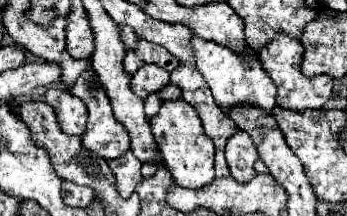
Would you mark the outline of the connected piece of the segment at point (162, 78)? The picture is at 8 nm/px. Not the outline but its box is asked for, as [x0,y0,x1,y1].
[130,64,170,100]

